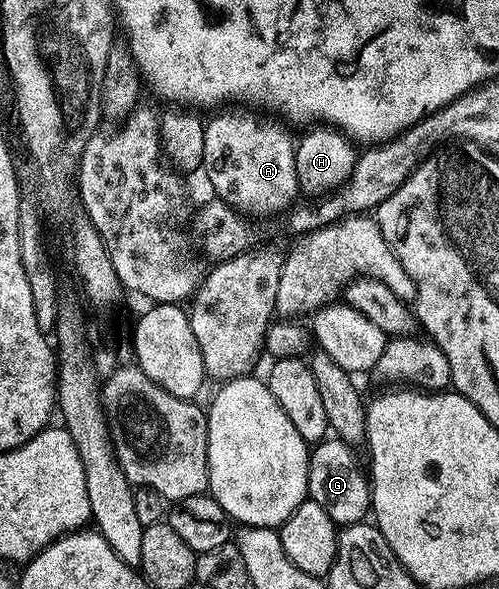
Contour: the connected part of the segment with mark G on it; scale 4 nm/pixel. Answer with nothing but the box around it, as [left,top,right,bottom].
[309,437,371,525]

